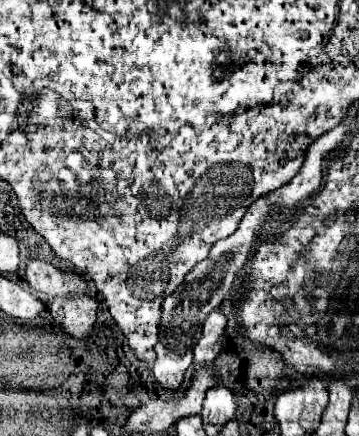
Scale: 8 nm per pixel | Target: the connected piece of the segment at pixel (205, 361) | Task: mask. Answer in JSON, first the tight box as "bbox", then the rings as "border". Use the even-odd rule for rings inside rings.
{"bbox":[193,309,227,367],"border":[[[221,309],[211,311],[203,323],[203,335],[193,349],[197,367],[209,365],[221,353],[225,331],[227,331],[227,317],[223,315],[223,311]]]}

